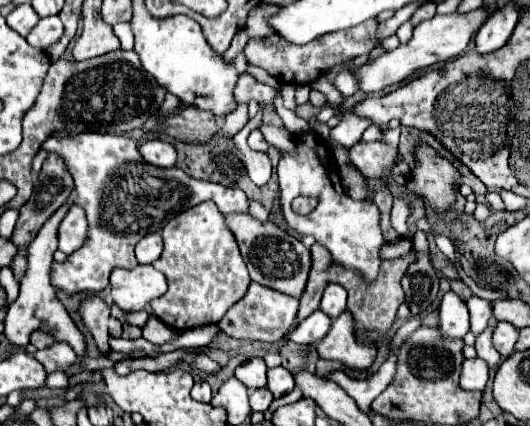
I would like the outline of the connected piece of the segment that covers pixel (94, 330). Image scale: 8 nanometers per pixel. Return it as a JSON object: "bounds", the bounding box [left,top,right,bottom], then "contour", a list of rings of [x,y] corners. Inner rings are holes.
{"bounds":[80,295,110,351],"contour":[[[90,295],[80,303],[80,317],[92,339],[96,341],[96,347],[100,351],[110,351],[110,333],[108,333],[108,319],[110,319],[110,307],[100,299],[98,295]]]}

